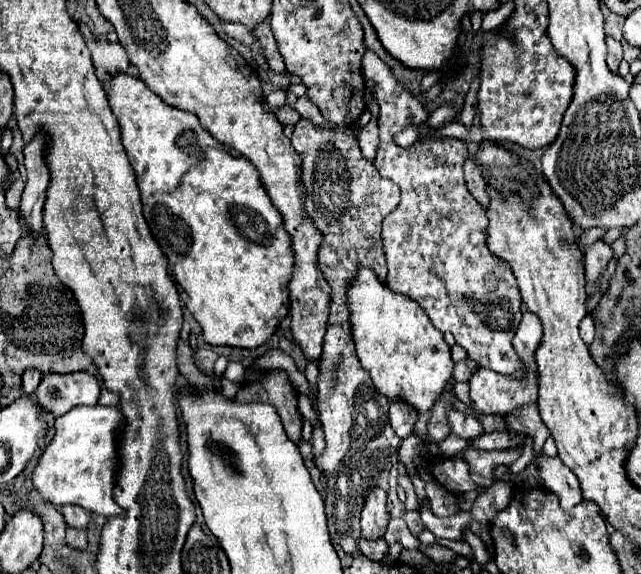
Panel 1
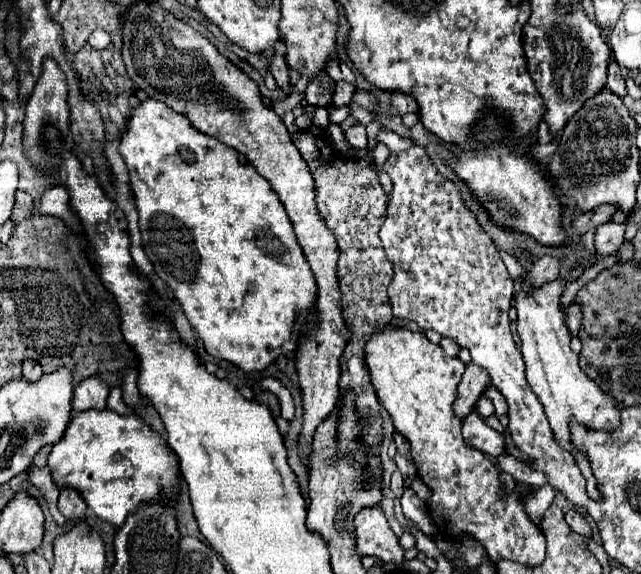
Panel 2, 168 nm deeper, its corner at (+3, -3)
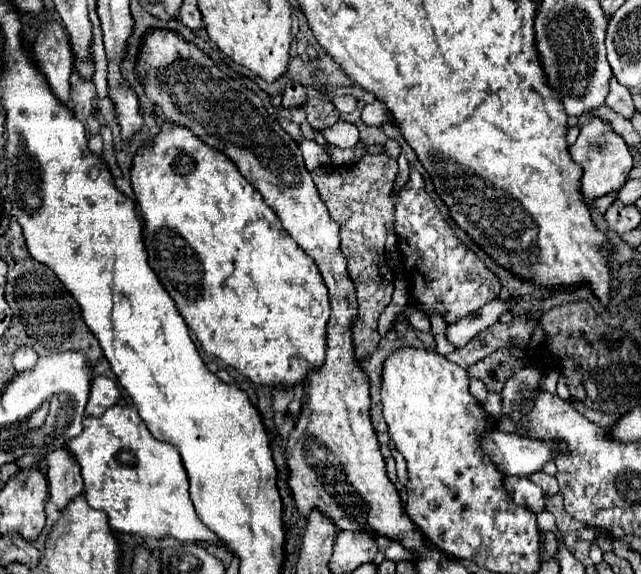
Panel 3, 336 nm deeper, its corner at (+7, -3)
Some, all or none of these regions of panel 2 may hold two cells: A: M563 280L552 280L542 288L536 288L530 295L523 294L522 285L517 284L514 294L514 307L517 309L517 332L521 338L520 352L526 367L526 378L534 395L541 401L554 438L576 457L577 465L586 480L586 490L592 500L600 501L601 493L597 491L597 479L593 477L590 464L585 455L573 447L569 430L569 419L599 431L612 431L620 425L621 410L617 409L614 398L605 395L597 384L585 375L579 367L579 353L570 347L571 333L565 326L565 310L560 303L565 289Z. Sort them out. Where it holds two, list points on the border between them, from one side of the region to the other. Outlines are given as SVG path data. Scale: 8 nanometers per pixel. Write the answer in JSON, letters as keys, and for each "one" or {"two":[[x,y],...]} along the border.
{"A":"one"}

